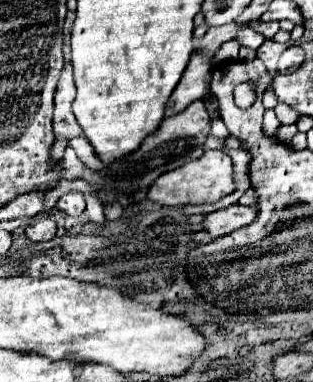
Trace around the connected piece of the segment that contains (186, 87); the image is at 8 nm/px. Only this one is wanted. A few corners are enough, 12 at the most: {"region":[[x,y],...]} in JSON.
{"region":[[191,56],[175,86],[165,116],[209,94],[213,60]]}

